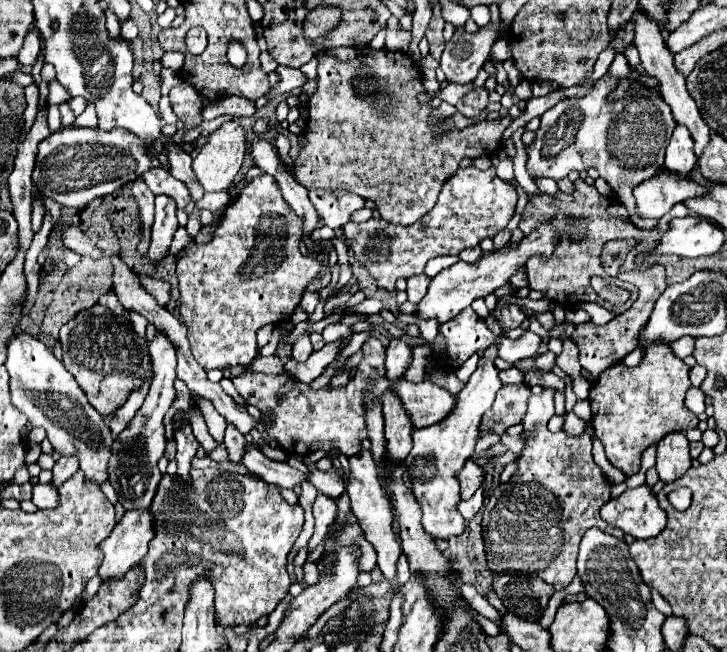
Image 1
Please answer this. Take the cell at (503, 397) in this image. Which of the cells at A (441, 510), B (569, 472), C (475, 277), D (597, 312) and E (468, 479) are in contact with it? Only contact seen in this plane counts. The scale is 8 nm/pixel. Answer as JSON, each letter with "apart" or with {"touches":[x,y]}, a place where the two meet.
{"A":{"touches":[489,406]},"B":{"touches":[526,408]},"C":"apart","D":"apart","E":"apart"}

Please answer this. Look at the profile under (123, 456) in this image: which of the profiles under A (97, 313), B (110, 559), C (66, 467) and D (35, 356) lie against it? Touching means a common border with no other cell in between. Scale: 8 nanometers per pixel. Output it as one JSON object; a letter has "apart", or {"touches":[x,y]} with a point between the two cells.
{"A":{"touches":[151,362]},"B":{"touches":[137,508]},"C":"apart","D":{"touches":[107,466]}}

